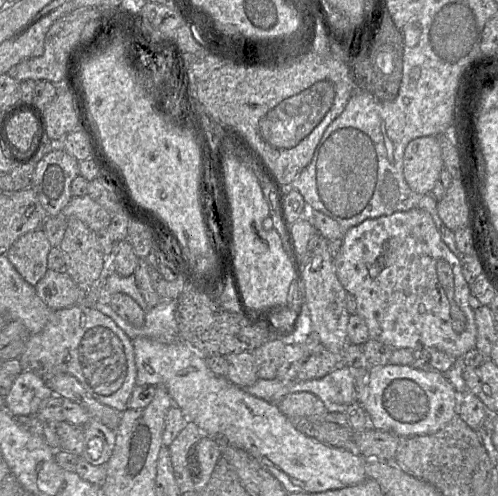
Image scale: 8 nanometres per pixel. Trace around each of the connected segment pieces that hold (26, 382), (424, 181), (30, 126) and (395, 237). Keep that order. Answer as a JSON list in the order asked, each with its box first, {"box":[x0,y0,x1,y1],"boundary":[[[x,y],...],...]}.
[{"box":[5,371,52,418],"boundary":[[[22,371],[5,396],[5,409],[15,418],[36,416],[42,400],[52,396],[46,382],[30,371]]]},{"box":[403,136,443,194],"boundary":[[[436,136],[416,138],[408,143],[403,157],[403,174],[412,191],[431,194],[443,169],[441,147]]]},{"box":[6,111,39,156],"boundary":[[[30,111],[15,114],[6,124],[6,136],[19,156],[28,156],[39,138],[39,126],[35,115]]]},{"box":[333,208,482,359],"boundary":[[[419,208],[399,211],[391,215],[366,219],[359,225],[351,227],[345,231],[342,246],[333,262],[336,274],[343,288],[355,297],[357,305],[356,313],[364,319],[370,338],[379,340],[395,349],[407,348],[414,351],[434,347],[457,359],[462,359],[469,350],[476,348],[477,327],[475,324],[474,309],[482,304],[472,295],[470,284],[468,284],[462,273],[461,257],[455,255],[444,243],[439,230],[427,211]]]}]

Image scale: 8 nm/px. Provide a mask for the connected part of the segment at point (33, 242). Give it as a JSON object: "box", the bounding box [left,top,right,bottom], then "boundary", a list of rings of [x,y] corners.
{"box":[6,228,50,286],"boundary":[[[42,228],[18,238],[6,252],[6,256],[20,275],[35,286],[48,270],[50,244]]]}

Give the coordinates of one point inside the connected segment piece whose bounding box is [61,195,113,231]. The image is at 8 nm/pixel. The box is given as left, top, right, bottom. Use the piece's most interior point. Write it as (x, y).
(95, 216)

